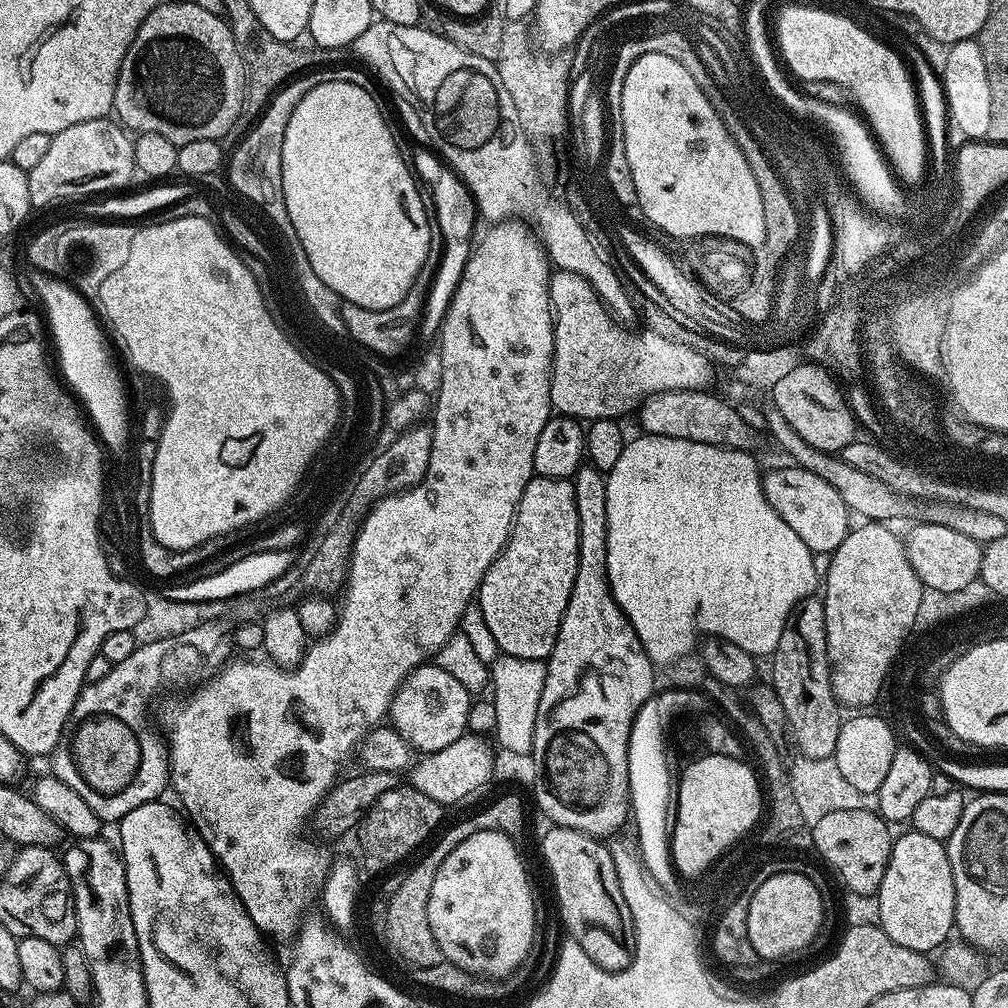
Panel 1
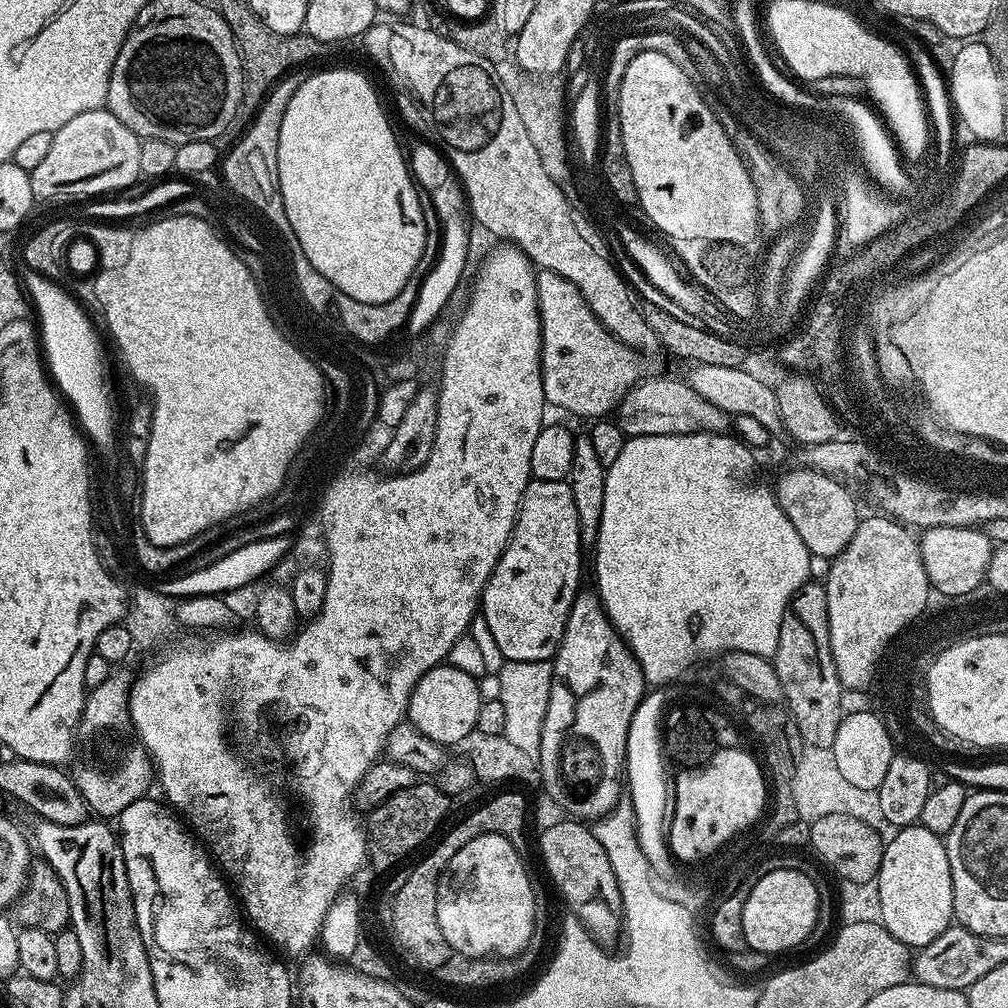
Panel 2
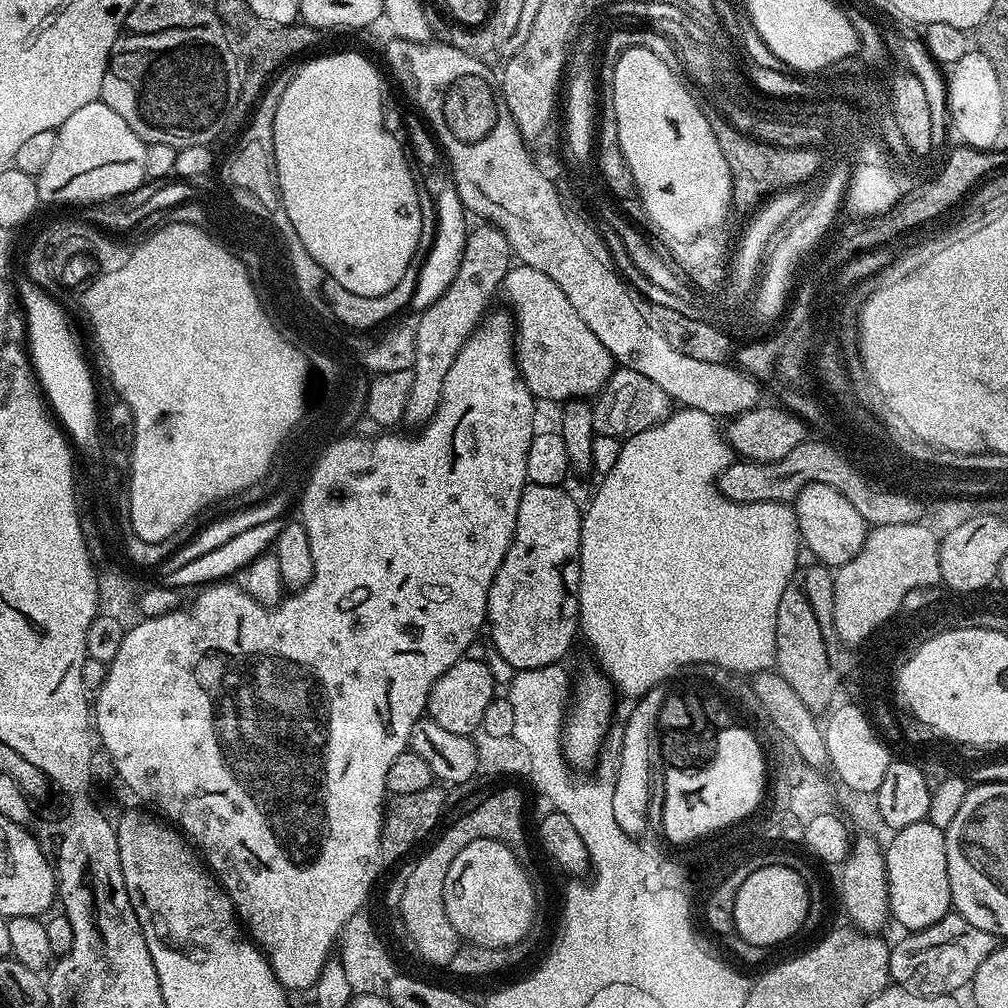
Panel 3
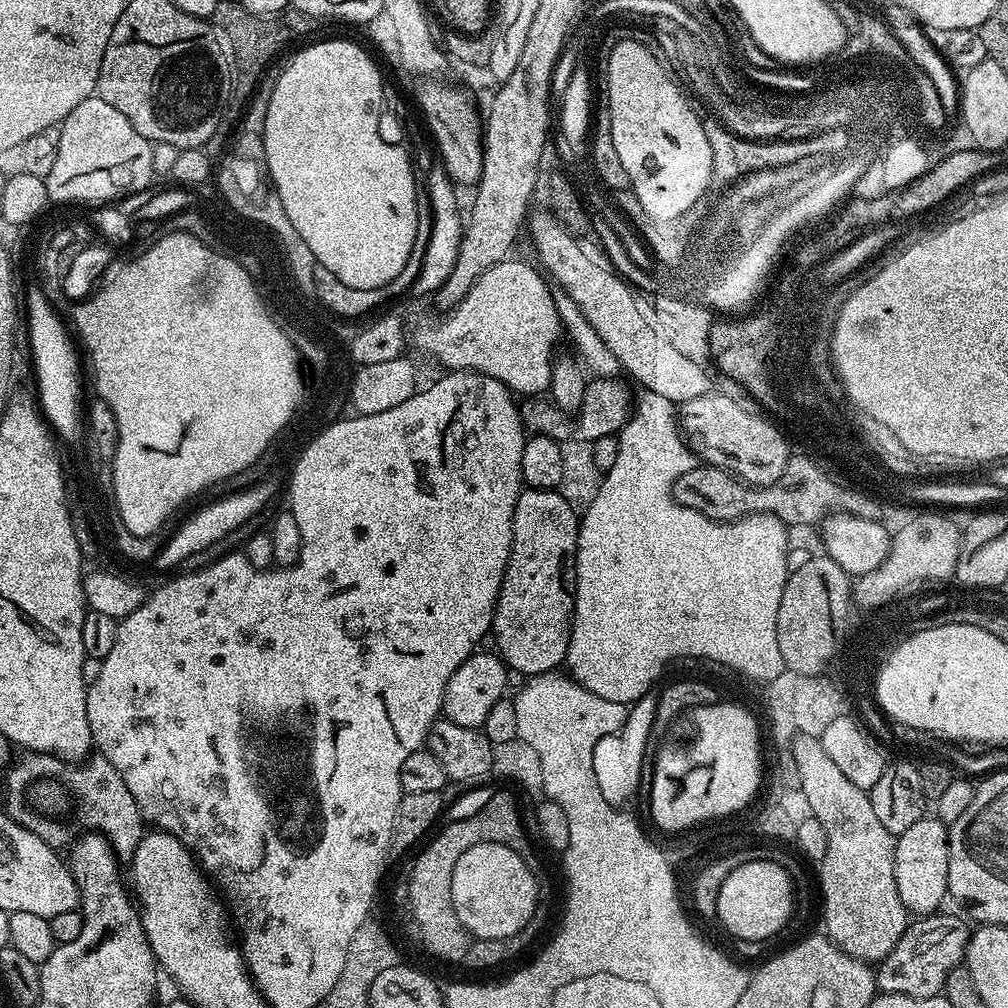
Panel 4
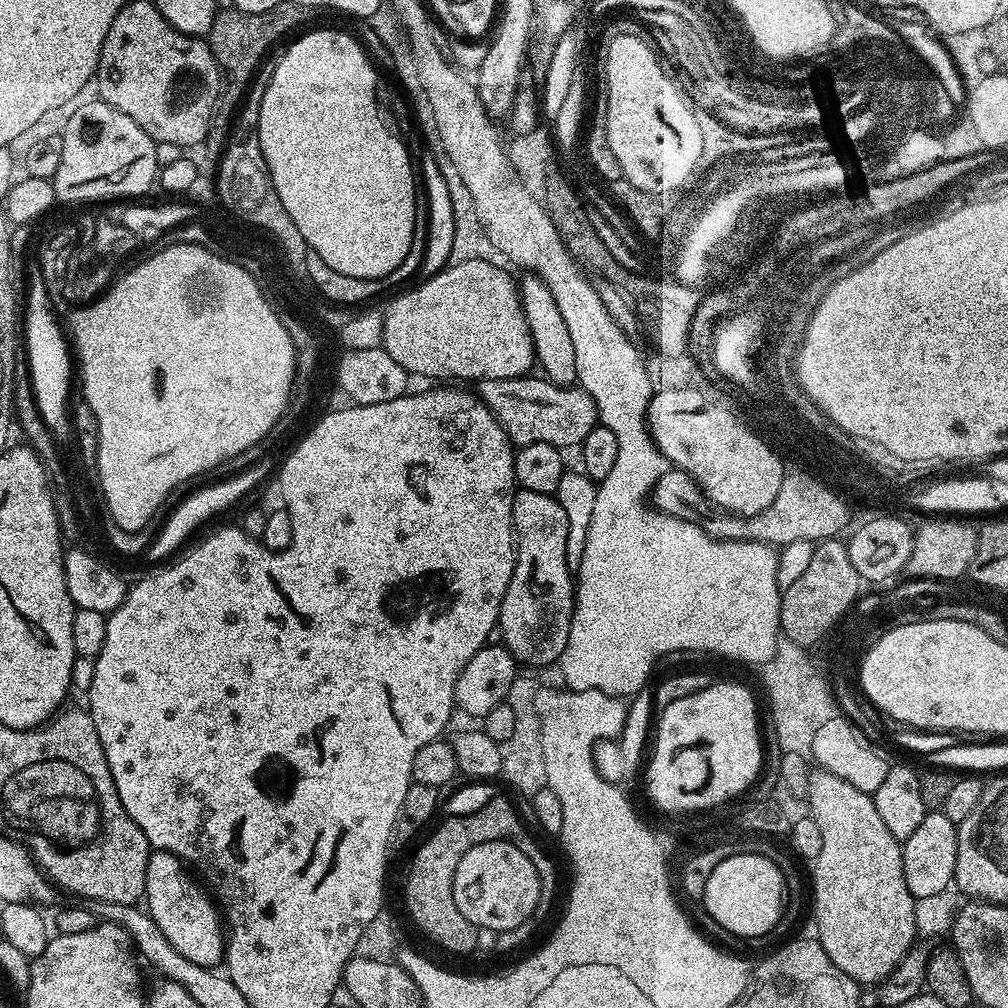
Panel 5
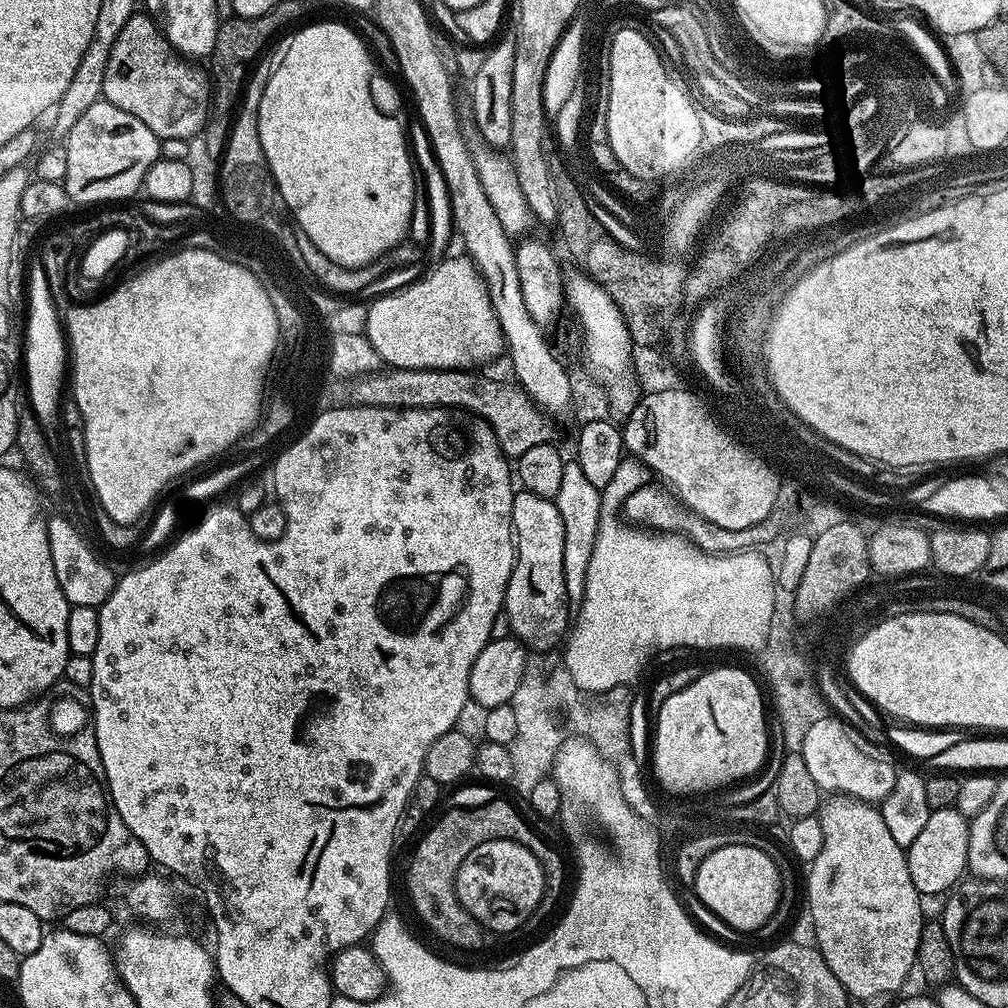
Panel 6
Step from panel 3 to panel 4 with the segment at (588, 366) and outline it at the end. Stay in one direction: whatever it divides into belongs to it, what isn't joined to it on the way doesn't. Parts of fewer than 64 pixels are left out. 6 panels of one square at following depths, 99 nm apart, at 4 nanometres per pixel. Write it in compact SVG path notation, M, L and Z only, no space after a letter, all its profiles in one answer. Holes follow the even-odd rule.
M505 258L499 260L494 266L490 266L490 270L486 270L486 272L478 278L478 282L474 282L474 286L470 286L470 290L466 294L466 298L462 298L462 302L458 302L454 308L447 309L443 314L440 314L444 316L422 317L421 320L417 322L416 329L414 329L413 332L411 329L410 340L412 344L413 342L416 343L416 348L422 355L429 356L436 364L441 364L444 370L451 370L453 372L481 372L490 378L494 378L498 382L502 382L513 394L520 395L521 392L522 395L528 396L524 398L536 398L539 397L536 396L539 392L544 394L549 391L552 363L554 361L554 353L552 354L552 351L555 350L556 343L559 342L560 336L562 340L562 325L558 316L558 310L556 309L556 297L553 289L548 289L549 281L545 279L535 267L532 269L526 261L512 259L513 258Z

